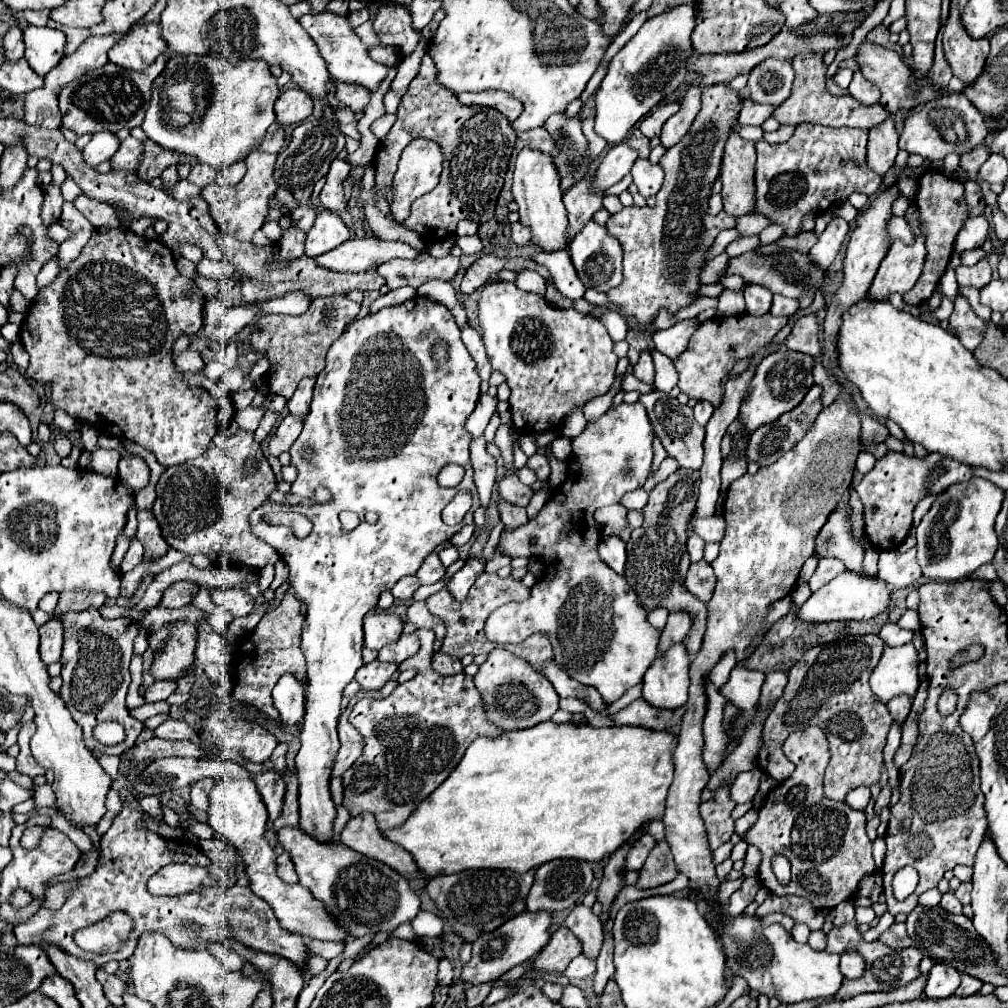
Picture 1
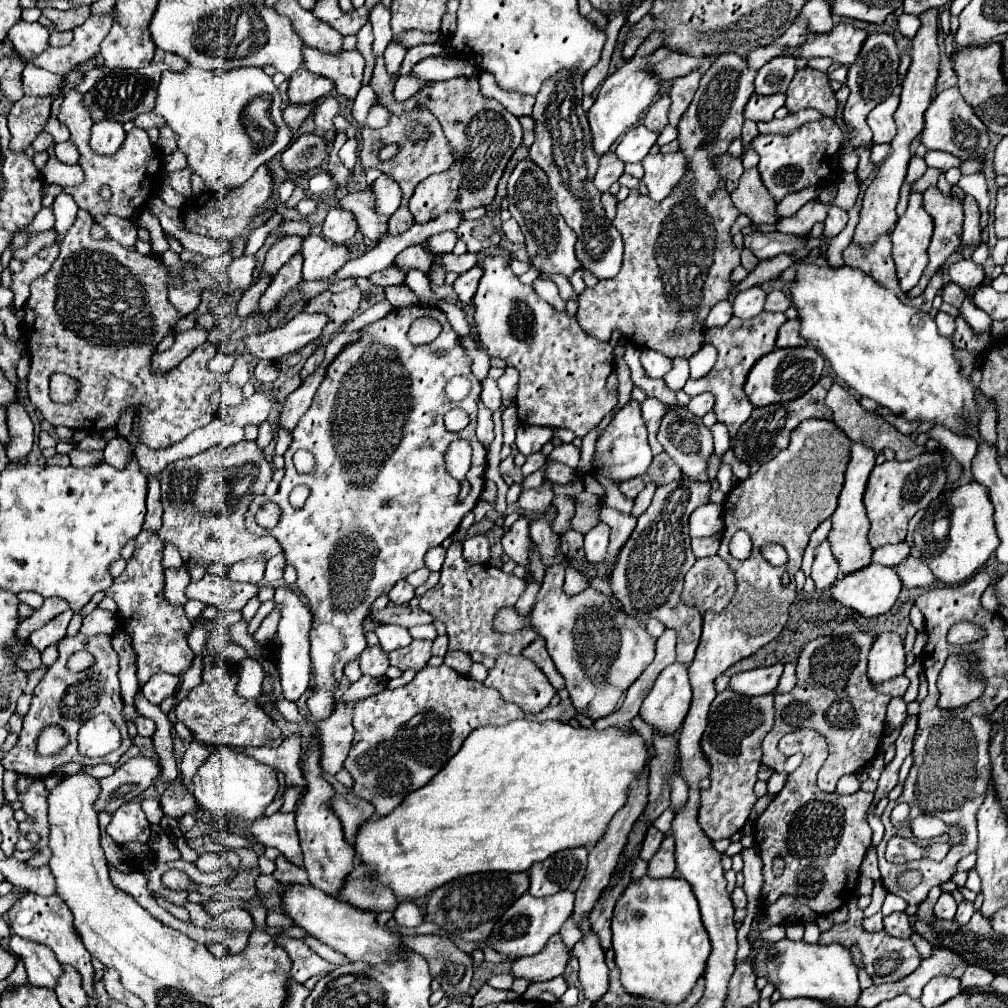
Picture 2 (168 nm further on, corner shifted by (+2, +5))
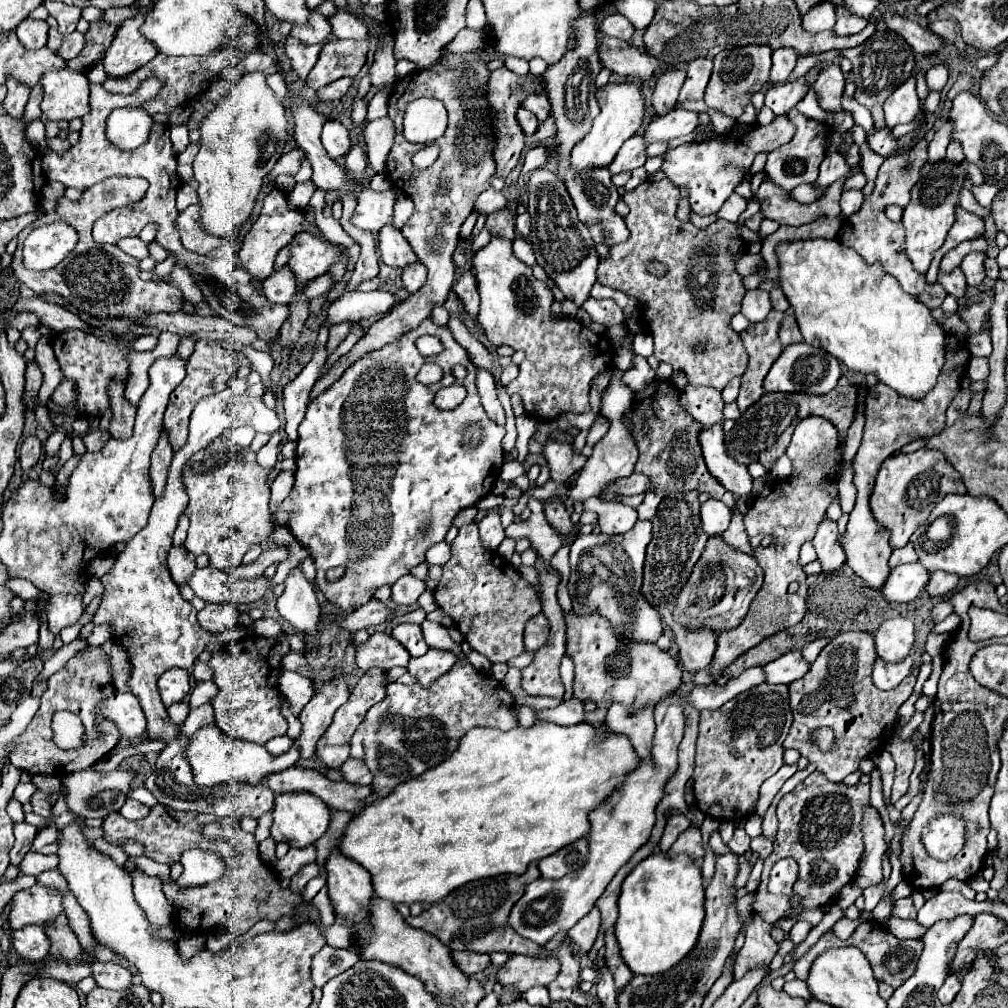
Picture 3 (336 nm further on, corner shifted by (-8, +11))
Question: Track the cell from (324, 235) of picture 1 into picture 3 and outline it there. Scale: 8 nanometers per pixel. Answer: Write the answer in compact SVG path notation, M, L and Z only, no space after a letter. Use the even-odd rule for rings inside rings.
M366 188L358 196L358 206L352 216L352 224L362 230L370 230L370 232L378 234L384 226L392 224L392 220L394 220L396 196L398 196L396 188L382 190L382 192Z

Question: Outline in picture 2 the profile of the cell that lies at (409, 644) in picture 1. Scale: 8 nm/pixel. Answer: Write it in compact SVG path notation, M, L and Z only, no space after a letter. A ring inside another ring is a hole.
M412 640L412 644L408 644L408 648L396 648L388 654L390 664L398 666L402 670L414 668L414 670L422 670L428 660L430 660L430 648L432 644L428 644L428 640Z

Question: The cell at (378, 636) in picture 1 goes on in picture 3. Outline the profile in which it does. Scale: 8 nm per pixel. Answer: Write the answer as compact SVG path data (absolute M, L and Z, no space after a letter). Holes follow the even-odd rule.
M398 624L394 630L392 630L392 636L410 652L410 656L422 656L426 654L428 646L424 642L424 636L422 636L422 630L418 624Z

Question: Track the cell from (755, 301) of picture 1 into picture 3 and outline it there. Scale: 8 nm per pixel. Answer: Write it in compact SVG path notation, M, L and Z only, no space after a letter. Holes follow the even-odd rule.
M758 288L758 290L746 292L746 296L744 296L744 300L742 300L742 314L744 314L752 324L766 320L766 316L768 316L770 310L772 310L772 306L770 306L770 296L768 296L766 290Z

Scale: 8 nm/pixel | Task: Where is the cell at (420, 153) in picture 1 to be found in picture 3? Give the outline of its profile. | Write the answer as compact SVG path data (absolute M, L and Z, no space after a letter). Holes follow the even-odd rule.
M446 52L442 60L426 70L416 70L392 86L390 98L388 98L388 118L394 122L396 138L394 146L388 154L386 162L386 178L390 178L390 184L398 190L402 190L412 202L414 202L414 214L408 218L408 222L402 228L404 238L416 252L418 260L428 268L428 280L424 288L420 288L416 294L410 294L400 306L378 318L370 324L364 338L356 342L356 346L344 354L330 372L312 388L310 398L316 398L322 394L330 384L334 384L340 374L344 374L346 368L350 368L358 358L362 358L368 352L380 350L382 346L396 342L402 338L402 334L416 330L422 320L432 316L434 306L442 306L448 298L448 292L454 284L454 262L452 252L458 244L458 230L462 222L472 214L472 208L476 204L476 198L480 192L490 188L490 178L496 170L496 162L492 158L496 141L492 134L492 112L490 104L486 100L486 82L490 78L490 70L486 66L488 62L482 58L482 52L468 52L468 54L450 54ZM430 96L440 100L448 110L448 128L444 136L436 140L436 144L442 148L438 160L428 170L416 170L412 166L412 156L422 150L422 144L412 144L402 136L402 116L408 106L408 102Z

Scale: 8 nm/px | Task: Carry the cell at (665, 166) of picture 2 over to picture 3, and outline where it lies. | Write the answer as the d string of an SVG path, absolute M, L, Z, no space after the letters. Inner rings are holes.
M774 116L774 120L770 124L766 124L766 126L756 124L742 136L724 134L724 136L714 136L704 142L690 142L690 144L682 144L674 150L668 150L664 156L662 172L672 180L674 186L688 188L690 206L698 216L710 216L722 208L726 198L734 192L734 188L742 180L752 176L750 166L752 166L756 154L760 154L760 152L768 154L768 150L774 150L786 142L790 142L792 136L794 136L794 124L786 116Z

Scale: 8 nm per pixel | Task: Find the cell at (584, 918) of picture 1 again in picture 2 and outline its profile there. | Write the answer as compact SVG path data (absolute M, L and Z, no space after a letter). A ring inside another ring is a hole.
M586 932L584 938L574 946L574 956L580 960L580 982L584 996L592 1002L600 1000L608 988L608 966L604 960L604 950L596 932Z

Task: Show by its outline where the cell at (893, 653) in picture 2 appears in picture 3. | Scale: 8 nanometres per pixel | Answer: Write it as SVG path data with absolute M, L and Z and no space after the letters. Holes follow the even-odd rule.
M890 618L874 634L876 652L886 662L900 662L908 656L914 642L914 624L908 618Z

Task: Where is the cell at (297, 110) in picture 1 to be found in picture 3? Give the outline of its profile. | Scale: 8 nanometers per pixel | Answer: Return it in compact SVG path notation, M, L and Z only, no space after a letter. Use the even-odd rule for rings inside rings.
M332 38L320 52L318 62L308 74L306 84L314 90L340 80L344 76L356 78L368 56L368 40L338 40Z

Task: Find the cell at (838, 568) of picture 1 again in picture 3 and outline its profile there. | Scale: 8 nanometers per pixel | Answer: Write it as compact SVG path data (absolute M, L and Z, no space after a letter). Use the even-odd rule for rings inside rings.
M824 518L820 522L812 544L818 552L818 560L820 560L824 572L832 572L846 562L846 554L838 544L838 528L836 528L834 520Z

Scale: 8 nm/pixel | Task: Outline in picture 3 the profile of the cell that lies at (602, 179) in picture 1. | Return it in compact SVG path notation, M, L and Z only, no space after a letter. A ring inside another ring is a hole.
M674 108L668 114L656 118L652 124L648 124L644 132L646 144L654 140L672 140L678 136L690 134L698 126L698 112L690 112L684 108Z

